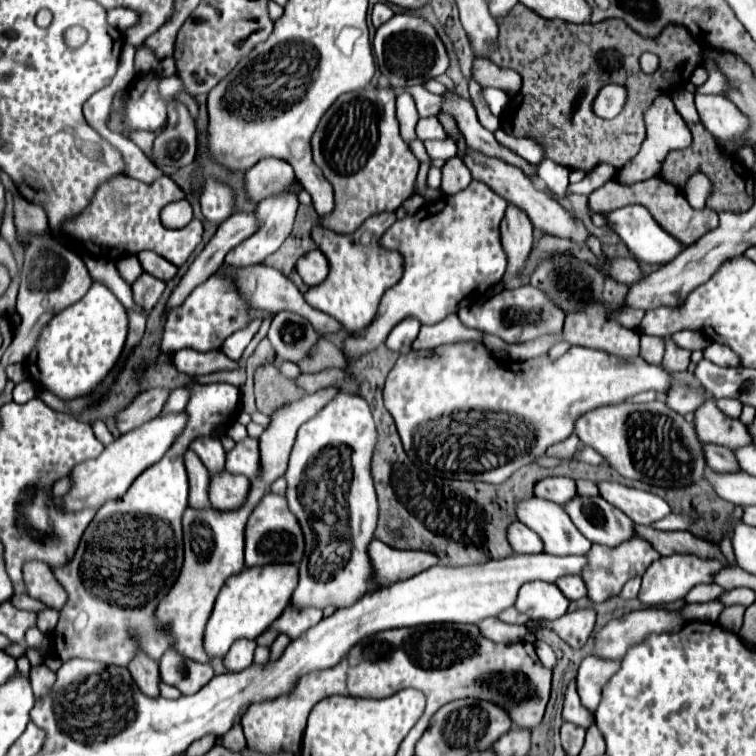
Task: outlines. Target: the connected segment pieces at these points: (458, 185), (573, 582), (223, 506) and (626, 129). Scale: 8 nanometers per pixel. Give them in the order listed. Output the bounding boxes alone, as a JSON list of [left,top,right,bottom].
[[441,157,471,195],[555,577,585,601],[209,471,249,511],[489,3,701,173]]

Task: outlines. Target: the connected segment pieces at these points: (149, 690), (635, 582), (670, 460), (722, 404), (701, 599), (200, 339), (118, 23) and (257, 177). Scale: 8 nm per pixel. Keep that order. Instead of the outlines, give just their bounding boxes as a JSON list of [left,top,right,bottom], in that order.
[[127,653,159,697],[621,577,641,599],[575,399,707,489],[715,399,743,419],[685,583,723,603],[161,275,251,355],[107,9,137,31],[245,159,293,203]]

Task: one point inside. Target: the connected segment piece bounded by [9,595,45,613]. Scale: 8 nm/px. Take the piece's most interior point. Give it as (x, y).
(27, 603)

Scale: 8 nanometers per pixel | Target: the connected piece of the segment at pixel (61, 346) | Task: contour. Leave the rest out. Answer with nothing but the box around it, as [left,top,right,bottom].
[28,283,127,401]

